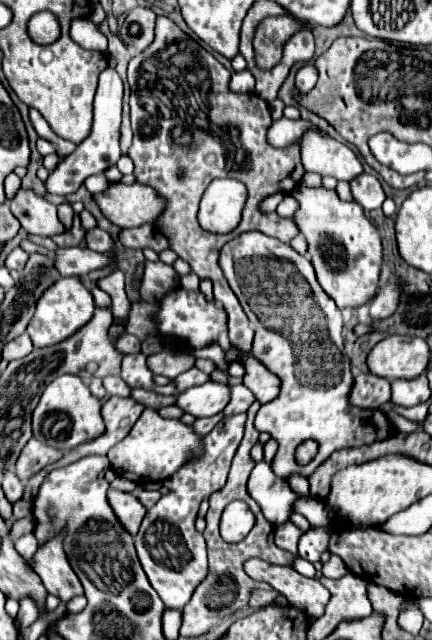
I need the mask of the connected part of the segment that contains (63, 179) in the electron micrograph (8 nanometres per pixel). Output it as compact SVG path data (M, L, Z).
M109 66L99 76L99 86L95 94L95 120L93 130L87 140L83 140L75 152L61 158L55 170L49 172L45 188L51 194L65 194L63 190L77 190L83 180L91 174L105 174L105 168L111 168L121 158L119 150L119 124L121 124L121 102L123 102L123 82L119 74Z

